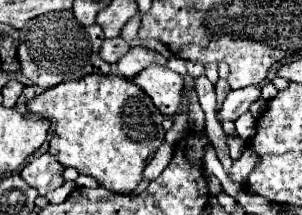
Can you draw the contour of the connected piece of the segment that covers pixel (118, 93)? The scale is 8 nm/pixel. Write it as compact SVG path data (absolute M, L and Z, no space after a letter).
M88 74L80 80L58 84L54 88L48 88L34 100L30 100L28 112L52 122L48 152L62 166L76 168L78 174L96 178L100 186L116 194L130 194L136 190L136 186L142 182L142 172L146 164L152 160L154 152L164 142L164 128L162 128L164 116L156 110L152 100L136 84L130 84L130 80L124 76Z

